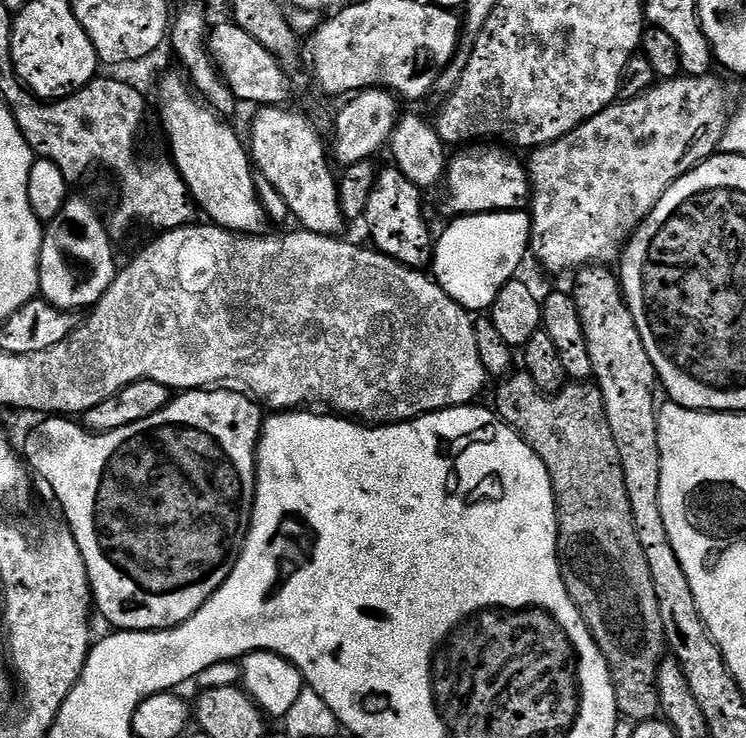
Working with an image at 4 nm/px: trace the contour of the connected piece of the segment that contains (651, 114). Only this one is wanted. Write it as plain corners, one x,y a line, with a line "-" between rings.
679,75
674,80
660,80
646,94
633,100
620,100
609,108
604,108
594,118
583,120
570,134
558,138
554,142
544,144
540,148
531,149
529,160
526,160
528,181
532,183
532,199
530,201
530,215
532,218
532,239
530,252
548,272
568,272
579,270
585,266
612,266
621,259
622,253
628,246
636,229
650,213
654,206
666,194
666,190
677,180
682,178
689,170
698,167
704,160
717,155
724,131
728,129
730,107
728,108
728,92
720,80
715,80
715,75
686,76

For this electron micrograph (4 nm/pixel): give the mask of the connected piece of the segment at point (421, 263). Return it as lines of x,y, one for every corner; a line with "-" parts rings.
394,166
387,167
377,171
374,190
370,193
370,202
366,202
362,217
372,235
371,247
408,268
427,269
433,261
434,232
432,234
424,221
424,200
420,197
423,196
422,189
410,182
402,170

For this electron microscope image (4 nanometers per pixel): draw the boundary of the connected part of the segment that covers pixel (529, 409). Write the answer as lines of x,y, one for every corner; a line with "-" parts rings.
523,370
509,375
501,384
504,385
497,390
496,404
494,403
496,415
504,423
509,424
529,444
538,458
542,458
542,462
550,474
552,493
556,499
556,523
560,525
560,534
556,537
560,573
566,582
566,590
570,594
574,606
578,606
586,626
592,631
592,637
598,650
602,650
602,654
606,658
608,669
612,675
612,685
616,691
616,711
628,722
651,720
660,710
660,699
656,693
656,675
661,660
666,656
662,614
658,614
658,598
654,598
654,578
650,578
650,566
646,562
646,554
642,554
642,546
638,542
638,530
634,530
634,514
630,514
630,498
626,498
626,478
622,478
622,458
618,458
618,445
614,443
614,434
610,430
610,422
606,418
606,406
600,389
592,382
572,382
561,392
549,394
541,392
540,387
534,382
534,378
530,378
528,373

